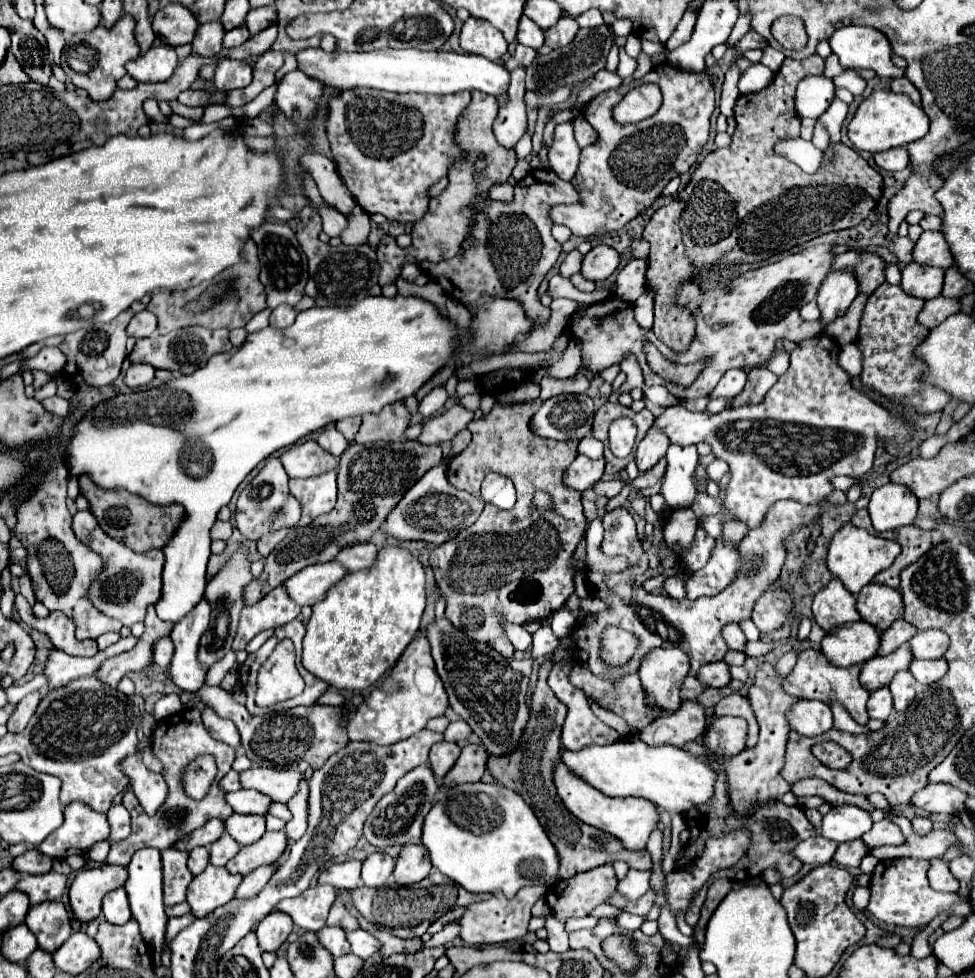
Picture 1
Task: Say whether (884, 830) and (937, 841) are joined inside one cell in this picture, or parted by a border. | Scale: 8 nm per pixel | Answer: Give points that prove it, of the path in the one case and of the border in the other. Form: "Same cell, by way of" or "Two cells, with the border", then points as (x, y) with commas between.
Two cells, with the border (870, 852), (877, 847), (897, 846), (905, 842), (903, 832), (899, 829), (899, 826), (886, 818)

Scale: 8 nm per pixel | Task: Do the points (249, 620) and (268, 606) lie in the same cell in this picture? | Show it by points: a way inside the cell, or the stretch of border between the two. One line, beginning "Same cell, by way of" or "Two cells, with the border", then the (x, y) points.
Same cell, by way of (262, 619)

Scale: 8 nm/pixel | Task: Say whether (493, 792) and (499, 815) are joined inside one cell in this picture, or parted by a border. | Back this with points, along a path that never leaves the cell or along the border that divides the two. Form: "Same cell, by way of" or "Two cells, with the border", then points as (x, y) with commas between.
Same cell, by way of (494, 804)

